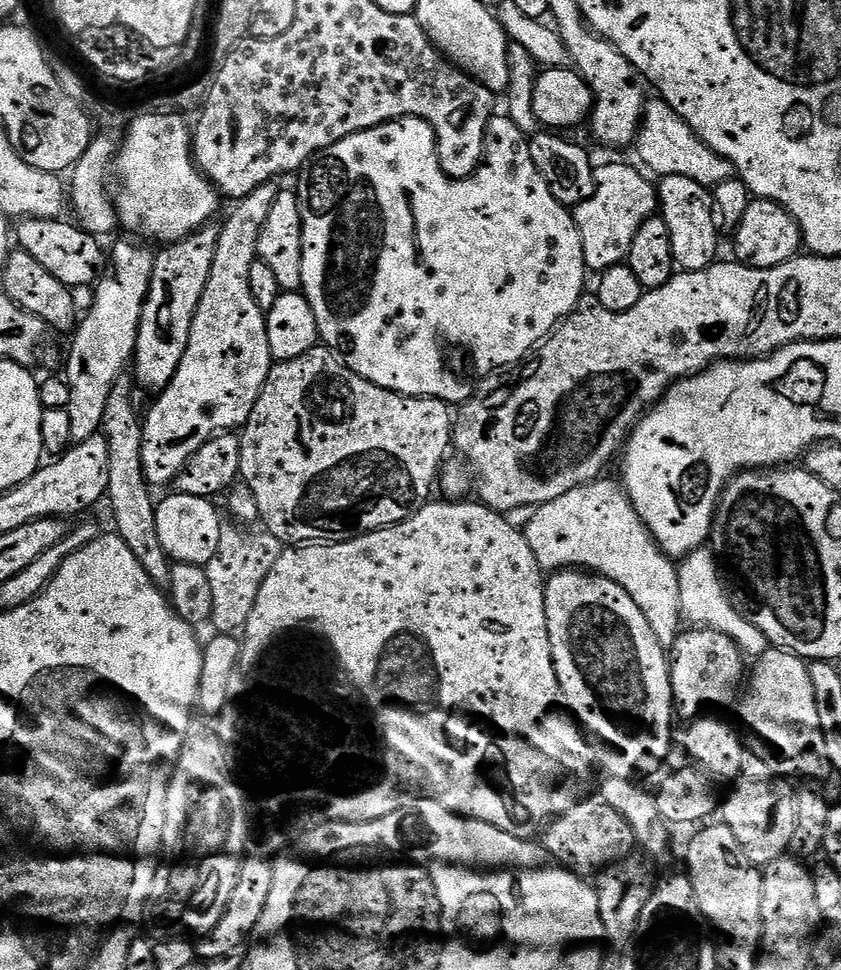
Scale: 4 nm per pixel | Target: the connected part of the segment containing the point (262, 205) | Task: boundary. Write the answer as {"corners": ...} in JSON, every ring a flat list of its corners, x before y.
{"corners":[[275,183,258,186,250,195,235,205,236,209,228,216,228,221,220,228,218,246,214,250,214,266,210,266,210,278,206,278,206,290,202,290,202,302,198,302,198,310,194,314,194,326,190,326,190,346,186,346,186,354,182,354,182,362,174,374,174,378,168,383,164,391,155,397,156,405,148,412,148,417,143,417,142,423,144,433,142,434,142,466,144,467,144,479,149,485,156,484,171,485,175,481,179,472,185,471,192,455,217,434,228,434,233,430,243,429,244,424,250,418,254,410,254,402,258,402,260,391,264,388,264,383,268,377,268,372,274,363,270,354,270,342,266,338,266,313,254,302,254,290,250,290,250,266,254,266,257,260,256,247,258,246,258,234,262,234,262,226,266,226,266,217,270,214,270,206,274,206,274,198,278,198,280,188]]}

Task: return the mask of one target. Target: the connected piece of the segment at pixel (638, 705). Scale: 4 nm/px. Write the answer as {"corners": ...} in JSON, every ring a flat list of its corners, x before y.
{"corners":[[561,570,547,577,544,586,544,597,546,598,546,622,550,630,550,646,552,647,552,661,556,677,560,683,560,695,567,711,578,721,581,729,593,741,601,740,604,749,600,752,600,764,605,768,608,776,619,780,635,781,636,776,652,776,664,764,664,759,672,752,672,716,674,717,674,705,672,702,672,669,670,667,669,653,660,645,646,614,638,610,638,602,622,590,614,582,610,582,604,576,589,574,584,570]]}

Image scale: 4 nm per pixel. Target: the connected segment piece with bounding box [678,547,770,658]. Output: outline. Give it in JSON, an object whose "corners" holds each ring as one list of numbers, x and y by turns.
{"corners":[[707,547,697,548,689,556,683,557,679,561,678,571,680,573,680,615,689,625,724,632,748,658,757,658,770,648,762,630,758,630,758,626,751,624,747,616,740,616,736,607,728,601,728,593,724,590,724,581,718,571,716,558]]}

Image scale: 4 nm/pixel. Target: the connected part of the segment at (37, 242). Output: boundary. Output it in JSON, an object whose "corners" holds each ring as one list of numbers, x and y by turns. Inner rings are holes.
{"corners":[[27,218,21,219,20,224,15,225,14,240,18,243,19,251,30,254,38,261,41,266,46,266,46,270,50,270,50,274,54,274,54,278,58,278,58,282,65,284,67,288,79,290,89,284,95,285,101,279,102,273,106,268,106,248,103,248,101,241,96,236,84,232,83,229,75,223,67,224,64,218,57,218,54,220,29,220]]}

